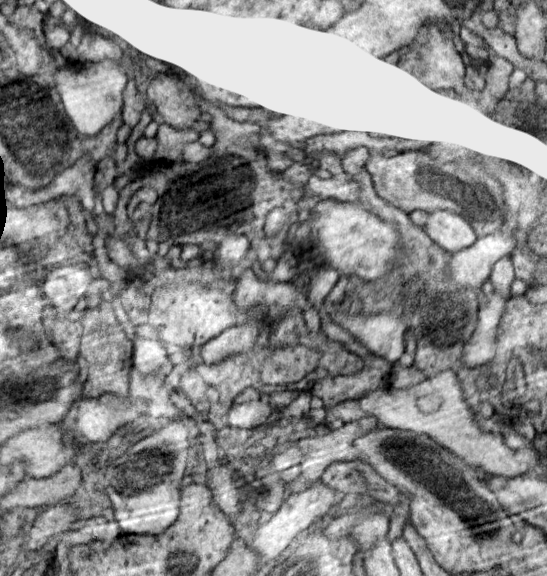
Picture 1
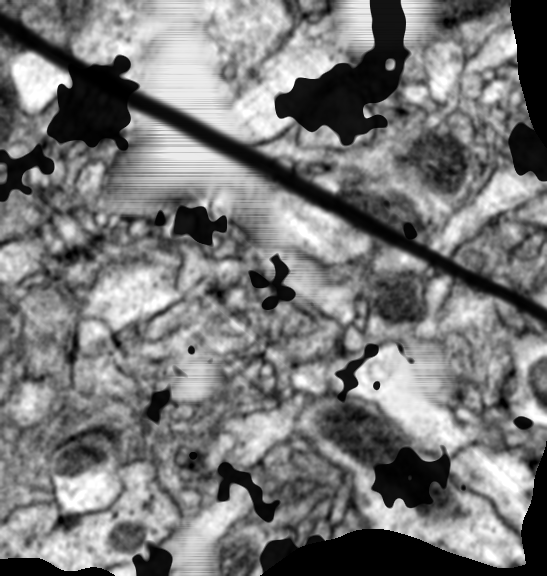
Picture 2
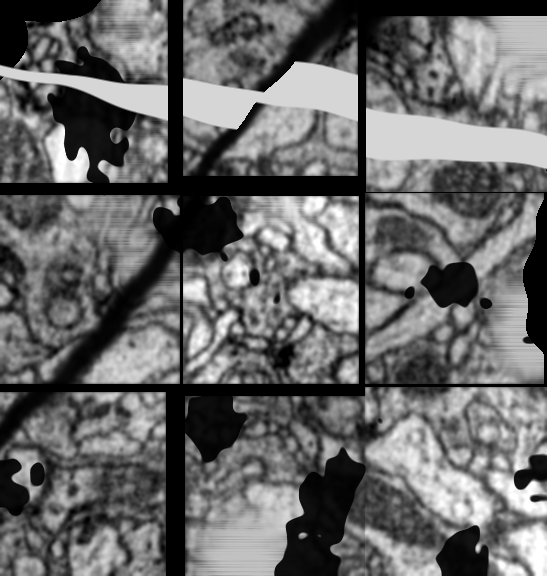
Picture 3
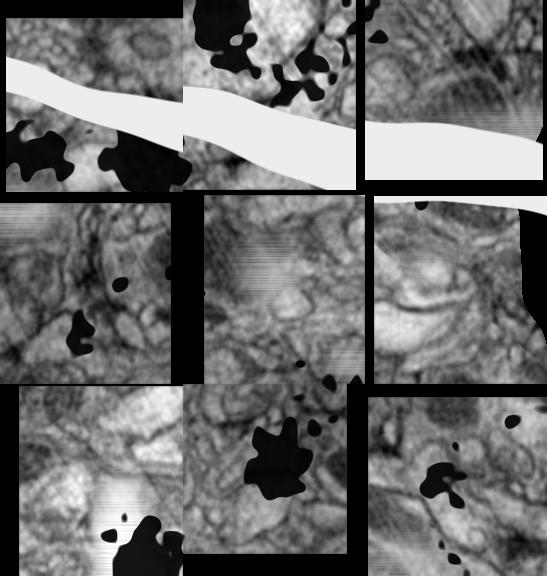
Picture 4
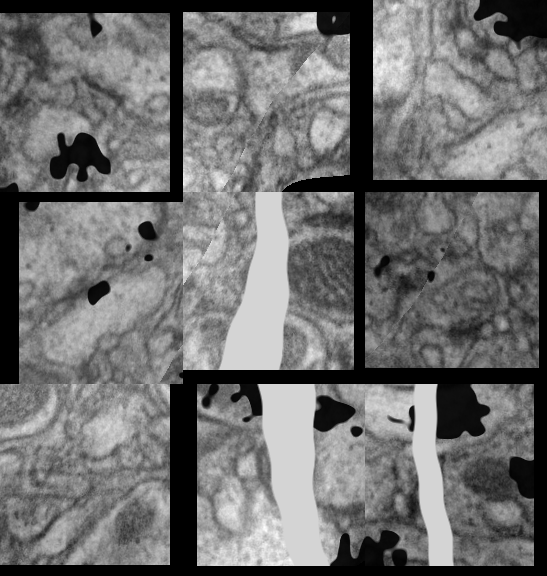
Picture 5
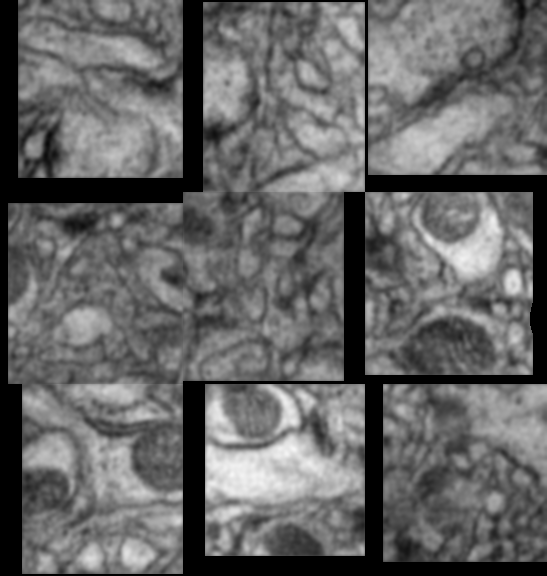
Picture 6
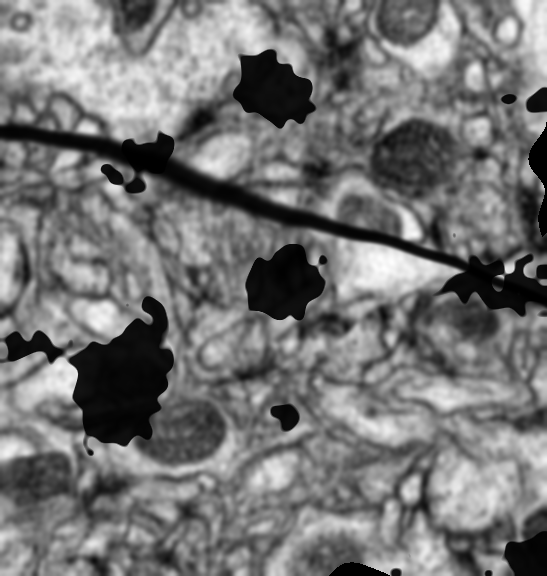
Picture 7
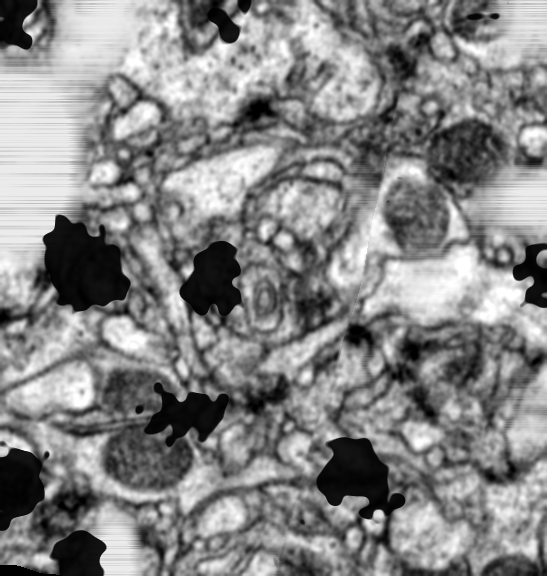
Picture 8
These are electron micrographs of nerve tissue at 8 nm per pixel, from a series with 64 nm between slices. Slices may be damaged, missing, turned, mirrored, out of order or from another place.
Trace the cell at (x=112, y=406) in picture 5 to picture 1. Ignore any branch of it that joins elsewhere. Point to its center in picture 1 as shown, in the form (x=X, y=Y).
(x=319, y=452)

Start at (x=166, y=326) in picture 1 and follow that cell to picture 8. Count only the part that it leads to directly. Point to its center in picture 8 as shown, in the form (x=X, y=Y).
(x=71, y=387)

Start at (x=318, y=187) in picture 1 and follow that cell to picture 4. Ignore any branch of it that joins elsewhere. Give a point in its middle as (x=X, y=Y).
(x=308, y=268)

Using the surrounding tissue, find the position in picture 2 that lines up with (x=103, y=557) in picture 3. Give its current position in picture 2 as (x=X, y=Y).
(x=90, y=490)

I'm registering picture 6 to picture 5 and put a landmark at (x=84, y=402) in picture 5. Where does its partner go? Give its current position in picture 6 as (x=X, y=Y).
(x=65, y=291)

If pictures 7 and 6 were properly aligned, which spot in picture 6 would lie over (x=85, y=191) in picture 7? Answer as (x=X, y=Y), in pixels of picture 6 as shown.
(x=319, y=24)

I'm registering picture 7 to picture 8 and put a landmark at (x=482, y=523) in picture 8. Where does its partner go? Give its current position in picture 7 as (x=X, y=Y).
(x=518, y=474)

